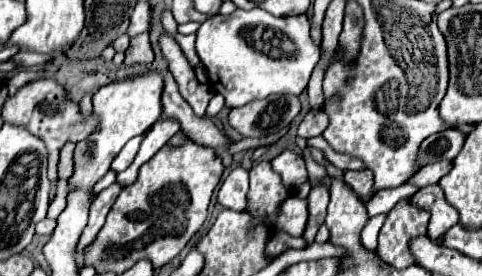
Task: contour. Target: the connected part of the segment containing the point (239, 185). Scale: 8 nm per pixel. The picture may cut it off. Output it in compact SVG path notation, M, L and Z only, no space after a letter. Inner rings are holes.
M238 165L224 179L224 183L218 191L218 203L222 207L235 207L237 211L244 211L246 208L246 193L248 193L248 169Z

